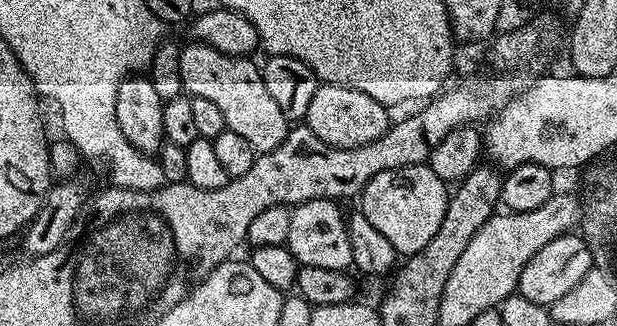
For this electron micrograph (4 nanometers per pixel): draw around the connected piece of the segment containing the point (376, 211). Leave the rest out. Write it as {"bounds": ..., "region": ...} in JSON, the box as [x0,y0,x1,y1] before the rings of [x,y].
{"bounds":[361,164,449,255],"region":[[[430,164],[410,165],[401,167],[393,171],[381,171],[381,175],[373,175],[369,183],[363,189],[361,194],[361,212],[389,243],[393,243],[396,254],[410,255],[415,254],[437,234],[437,229],[441,227],[441,221],[445,217],[447,200],[449,198],[448,182],[442,181],[437,175],[433,175]]]}

